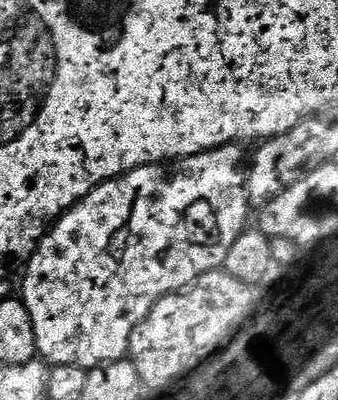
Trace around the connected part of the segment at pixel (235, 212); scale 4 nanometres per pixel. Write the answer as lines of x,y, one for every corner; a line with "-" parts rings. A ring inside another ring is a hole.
238,142
221,144
219,148
213,148
195,156
184,156
181,160
164,164
145,164
143,168
137,168
127,172
125,176
106,180
100,186
96,186
80,203
54,221
52,227
38,243
38,249
30,255
24,265
26,277
22,280
22,293
20,293
20,299
32,318
32,330
36,330
38,356
47,365
80,366
89,370
101,364
127,359
132,330
136,330
138,323
153,310
162,296
181,292
182,289
190,287
195,280
199,280
205,272
213,272
225,265
228,250
232,250
232,242
236,242
236,238
240,238
240,234
247,231
246,215
252,211
250,197
246,195
248,160
247,157
242,157
242,148
243,145

